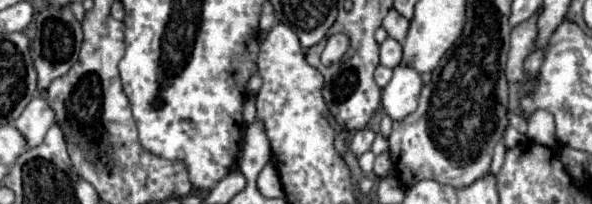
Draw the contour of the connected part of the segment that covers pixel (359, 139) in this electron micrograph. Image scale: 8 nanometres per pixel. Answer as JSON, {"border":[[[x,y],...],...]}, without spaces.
{"border":[[[361,129],[361,131],[357,131],[357,133],[353,135],[353,141],[351,141],[351,151],[359,157],[361,153],[365,153],[365,151],[371,149],[373,139],[375,139],[375,131],[371,131],[371,129]]]}

